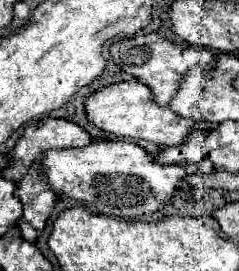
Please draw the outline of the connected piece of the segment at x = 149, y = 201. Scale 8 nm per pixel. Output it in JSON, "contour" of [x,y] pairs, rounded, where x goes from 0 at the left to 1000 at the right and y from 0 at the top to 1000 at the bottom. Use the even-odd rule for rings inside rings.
{"contour":[[[381,517],[347,546],[213,554],[172,576],[172,613],[197,642],[197,679],[230,716],[289,723],[381,775],[515,812],[573,812],[649,790],[715,745],[715,716],[799,635],[891,635],[891,605],[849,590],[816,613],[665,605],[590,539],[515,517]]]}

